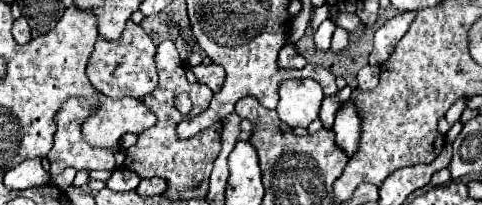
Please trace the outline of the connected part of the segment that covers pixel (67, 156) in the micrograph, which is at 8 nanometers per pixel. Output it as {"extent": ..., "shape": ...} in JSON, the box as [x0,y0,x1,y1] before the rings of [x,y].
{"extent":[47,99,115,175],"shape":[[[67,99],[67,103],[61,107],[61,111],[57,111],[55,115],[55,123],[57,123],[57,131],[55,131],[55,145],[49,151],[47,159],[51,163],[51,175],[61,173],[65,167],[73,167],[77,171],[91,171],[91,169],[115,169],[115,151],[113,149],[95,149],[91,147],[81,133],[83,121],[87,117],[93,115],[93,107],[95,103],[87,103],[87,99]]]}

